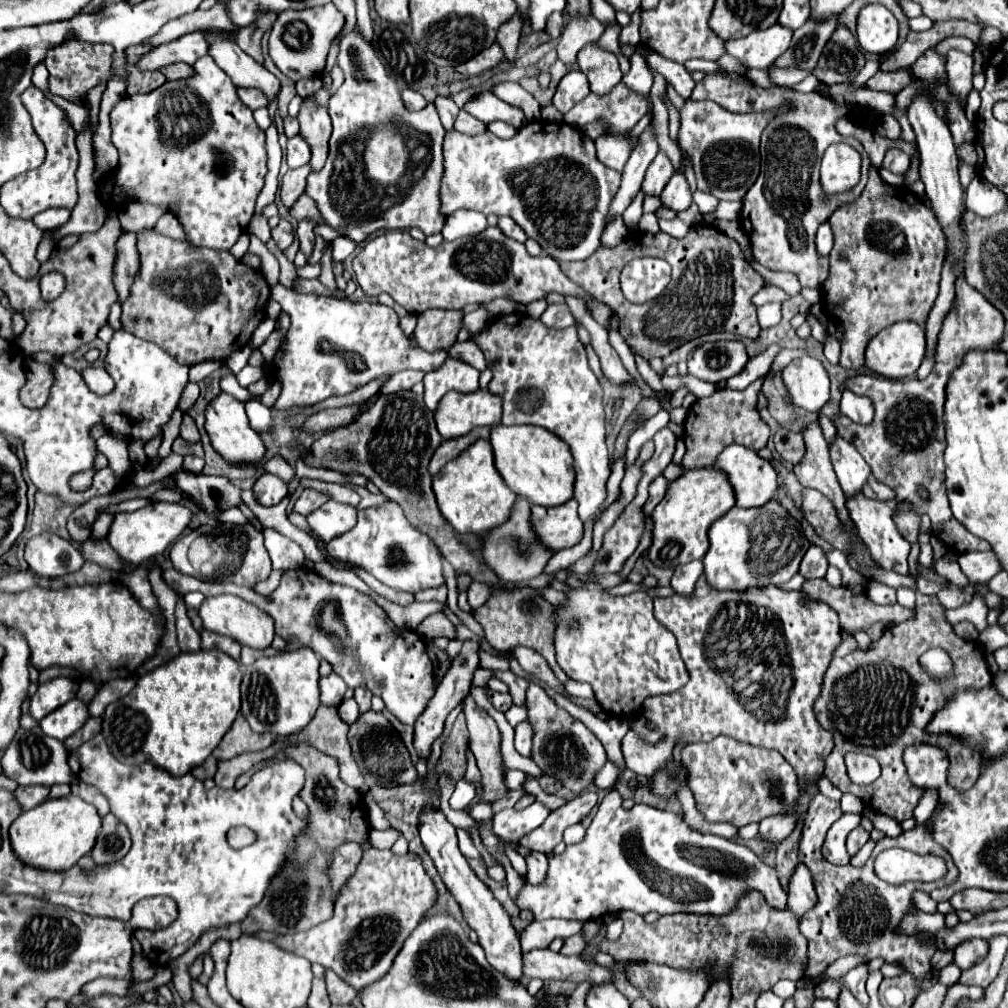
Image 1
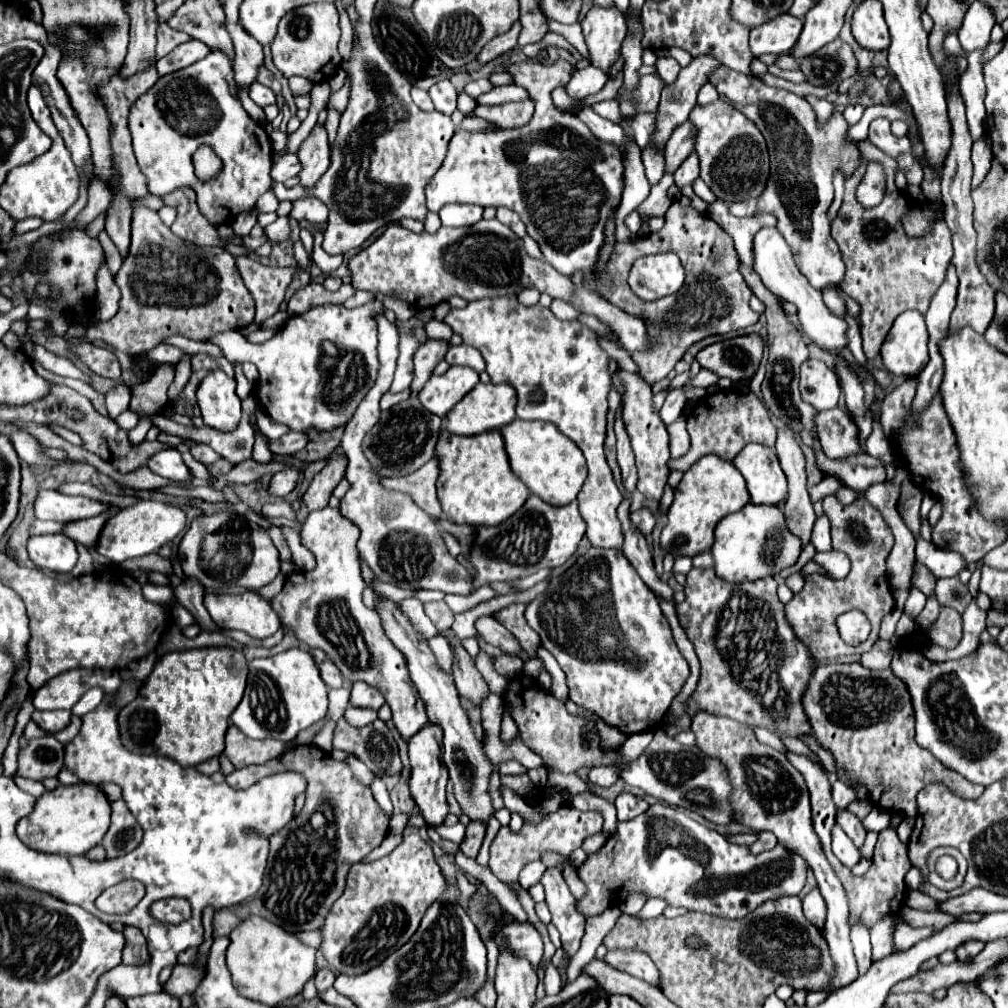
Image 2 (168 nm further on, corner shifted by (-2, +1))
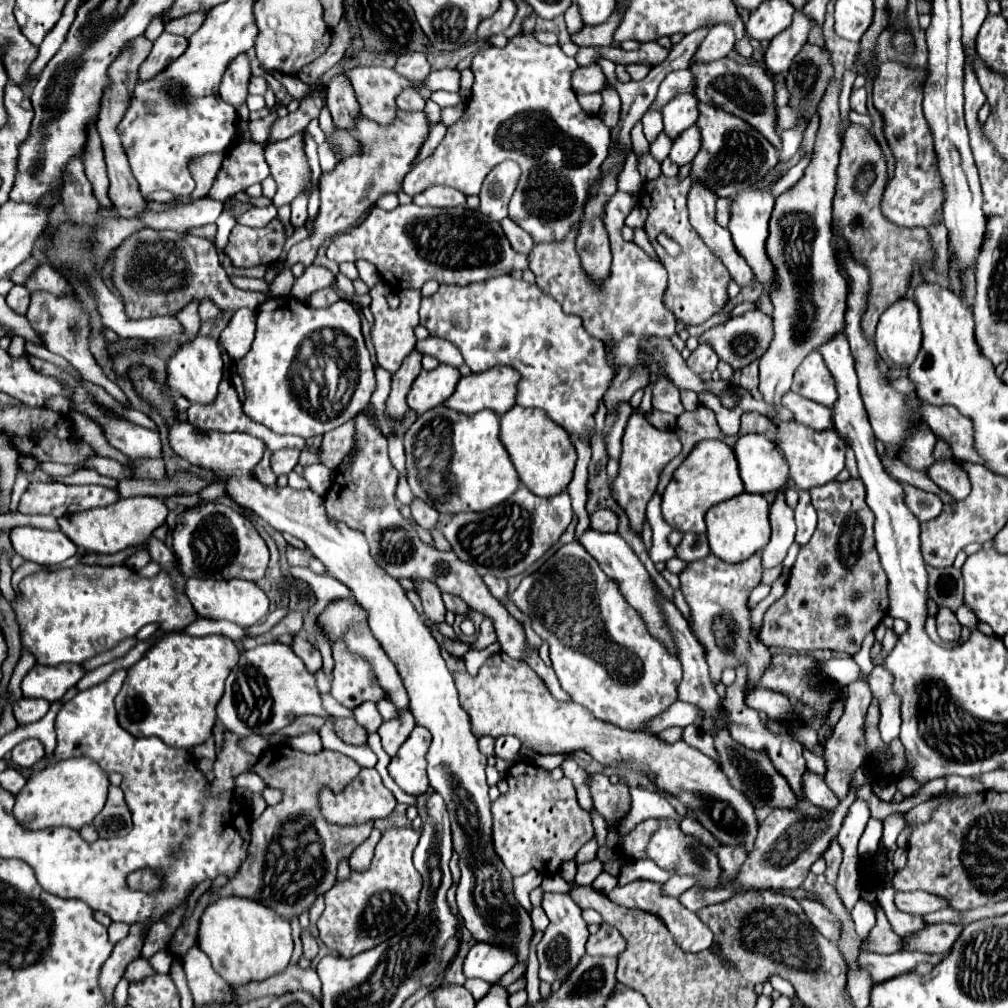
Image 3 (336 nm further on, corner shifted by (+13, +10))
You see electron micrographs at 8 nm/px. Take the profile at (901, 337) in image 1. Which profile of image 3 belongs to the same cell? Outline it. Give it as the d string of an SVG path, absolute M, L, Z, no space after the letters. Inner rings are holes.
M898 300L880 316L876 336L880 358L894 368L908 368L920 350L922 330L914 300Z

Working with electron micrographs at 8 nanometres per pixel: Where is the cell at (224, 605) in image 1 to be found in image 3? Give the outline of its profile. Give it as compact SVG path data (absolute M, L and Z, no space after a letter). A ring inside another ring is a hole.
M186 578L184 588L188 600L192 602L194 610L202 618L210 620L228 620L238 626L252 626L268 614L268 596L248 580L200 580L200 578Z

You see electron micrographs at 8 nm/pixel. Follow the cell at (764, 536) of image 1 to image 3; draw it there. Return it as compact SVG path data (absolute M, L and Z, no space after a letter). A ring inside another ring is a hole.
M742 492L726 502L712 506L706 514L708 526L708 542L710 552L724 562L740 562L762 550L770 540L770 524L768 524L768 502L764 496L756 496L750 492Z

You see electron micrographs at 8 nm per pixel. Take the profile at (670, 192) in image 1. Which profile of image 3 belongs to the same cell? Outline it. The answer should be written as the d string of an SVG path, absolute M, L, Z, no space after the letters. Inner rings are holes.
M694 124L694 126L686 128L684 132L680 132L680 136L674 140L672 150L670 150L670 158L678 166L684 166L694 160L698 150L700 150L700 128Z

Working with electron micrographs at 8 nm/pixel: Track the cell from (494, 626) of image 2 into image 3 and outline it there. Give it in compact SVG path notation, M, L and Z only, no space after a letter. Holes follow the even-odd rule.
M442 594L444 598L444 604L446 604L446 610L454 612L454 614L468 614L468 604L452 594Z

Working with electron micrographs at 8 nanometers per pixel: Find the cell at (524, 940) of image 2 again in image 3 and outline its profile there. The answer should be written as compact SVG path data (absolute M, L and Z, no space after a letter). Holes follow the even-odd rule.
M474 944L464 960L462 972L466 978L480 978L488 984L500 980L514 966L512 956L504 948L492 948L490 944Z

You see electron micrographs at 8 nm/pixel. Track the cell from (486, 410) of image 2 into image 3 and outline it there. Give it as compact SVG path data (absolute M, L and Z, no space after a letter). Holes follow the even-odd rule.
M496 366L480 374L468 374L460 378L456 392L446 400L446 406L468 416L484 408L490 408L502 416L516 404L518 382L520 374L508 366Z

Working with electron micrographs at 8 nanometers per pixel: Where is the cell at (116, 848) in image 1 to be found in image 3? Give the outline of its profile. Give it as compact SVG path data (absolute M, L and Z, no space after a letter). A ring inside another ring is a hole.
M110 786L106 808L96 816L94 826L98 830L100 838L114 838L114 836L126 836L132 830L130 810L124 802L124 792L118 786Z

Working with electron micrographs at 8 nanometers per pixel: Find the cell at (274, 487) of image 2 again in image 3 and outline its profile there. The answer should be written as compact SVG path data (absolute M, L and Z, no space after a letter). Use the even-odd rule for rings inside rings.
M280 448L272 454L272 470L276 476L290 474L292 468L298 464L300 450L298 448Z

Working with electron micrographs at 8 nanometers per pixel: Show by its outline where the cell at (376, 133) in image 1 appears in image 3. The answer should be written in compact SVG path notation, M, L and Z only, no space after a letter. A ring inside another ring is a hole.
M398 110L396 124L392 126L380 126L372 120L360 118L360 124L356 126L356 136L360 144L364 146L364 152L360 156L348 156L342 162L336 164L336 170L330 174L322 174L320 178L320 214L314 222L314 234L296 246L292 246L286 252L284 262L272 262L268 268L274 270L274 274L280 274L284 268L294 266L296 262L304 264L306 268L314 262L318 246L324 242L324 238L344 232L348 226L356 224L364 214L370 212L374 202L384 192L398 192L402 186L404 176L412 168L414 158L418 156L418 150L422 142L426 140L430 132L430 122L424 116L424 112L402 112Z

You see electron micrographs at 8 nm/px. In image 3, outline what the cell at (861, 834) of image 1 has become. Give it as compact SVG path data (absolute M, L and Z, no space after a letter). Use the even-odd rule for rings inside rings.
M806 770L802 774L802 792L804 792L806 800L810 800L818 808L834 808L840 802L836 798L836 794L826 786L824 776L814 774L810 770Z

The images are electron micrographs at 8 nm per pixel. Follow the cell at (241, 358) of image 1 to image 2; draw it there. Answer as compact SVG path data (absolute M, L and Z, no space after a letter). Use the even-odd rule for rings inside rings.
M233 363L233 367L235 367L235 379L237 379L237 395L241 399L247 399L249 397L249 391L253 389L253 385L247 381L241 363Z

